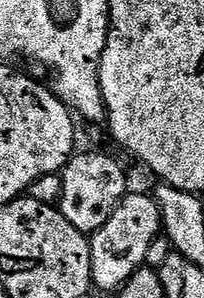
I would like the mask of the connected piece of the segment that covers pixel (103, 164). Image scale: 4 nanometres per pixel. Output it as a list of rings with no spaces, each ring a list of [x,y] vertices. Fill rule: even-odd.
[[[77,152],[64,165],[62,176],[64,182],[58,202],[60,214],[64,216],[66,223],[70,223],[70,227],[85,235],[97,233],[106,219],[114,215],[118,203],[122,203],[122,199],[130,192],[123,167],[104,153]]]

